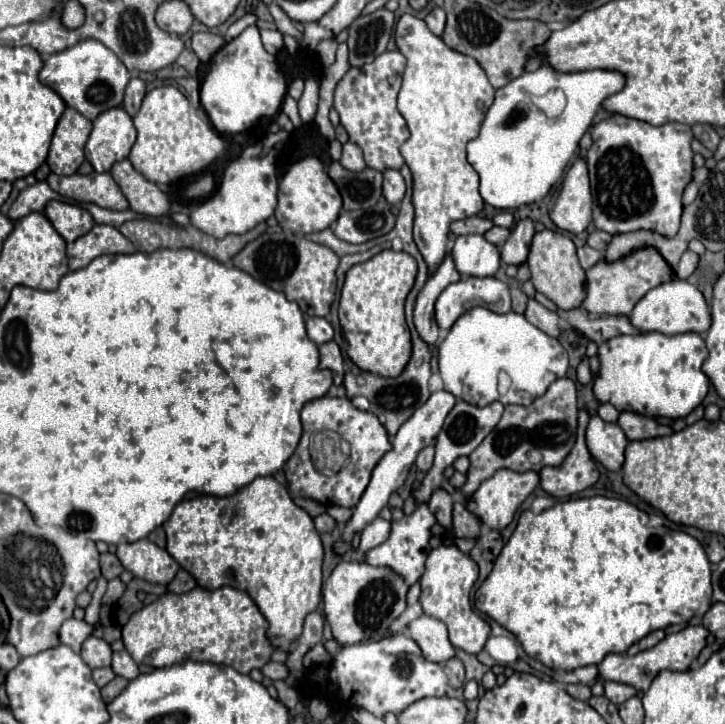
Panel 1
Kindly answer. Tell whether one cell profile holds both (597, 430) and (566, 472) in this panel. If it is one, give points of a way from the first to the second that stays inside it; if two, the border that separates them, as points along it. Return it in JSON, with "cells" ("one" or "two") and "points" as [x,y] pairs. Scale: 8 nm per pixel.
{"cells":"two","points":[[591,416],[585,433],[586,442],[588,448],[590,449],[590,452],[592,453],[592,456],[594,457],[594,460],[597,461],[601,468]]}

